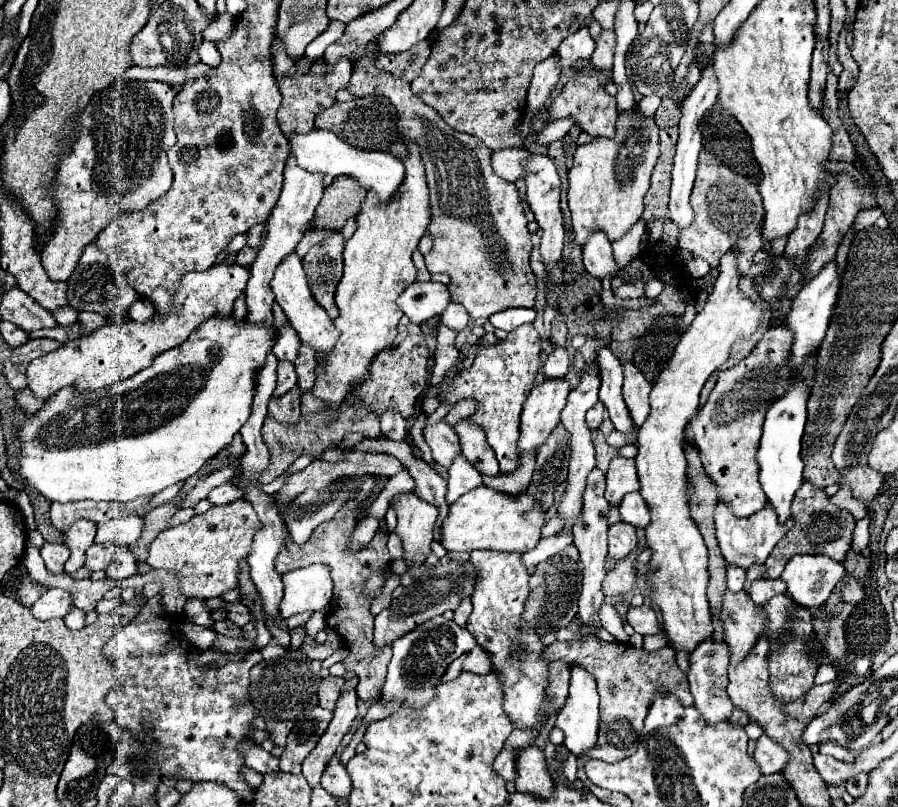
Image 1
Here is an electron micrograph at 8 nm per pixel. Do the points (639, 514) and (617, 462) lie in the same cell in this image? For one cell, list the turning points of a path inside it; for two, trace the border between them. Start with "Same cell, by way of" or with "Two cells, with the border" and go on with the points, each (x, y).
Two cells, with the border (619, 508), (622, 499), (628, 493), (639, 492)

